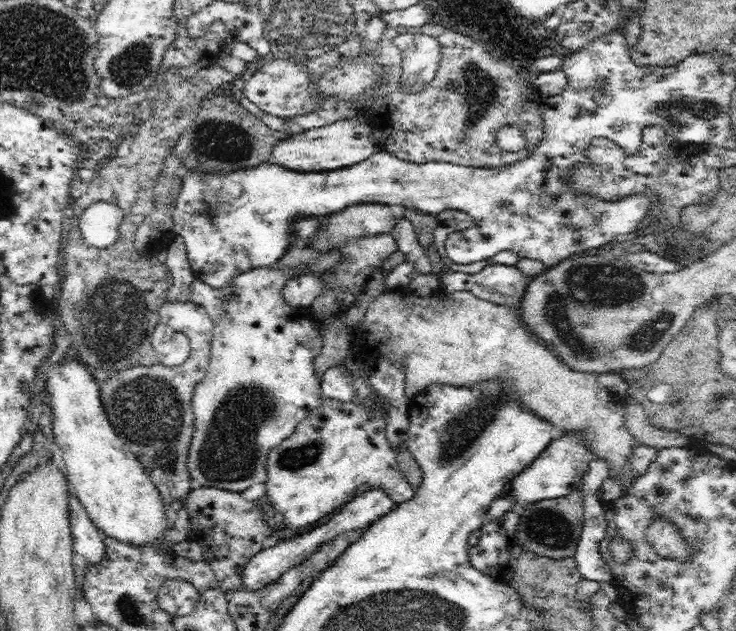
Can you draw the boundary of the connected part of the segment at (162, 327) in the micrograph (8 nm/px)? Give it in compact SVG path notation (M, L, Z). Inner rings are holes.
M164 323L156 324L151 334L151 345L159 363L165 366L181 366L191 356L188 337Z

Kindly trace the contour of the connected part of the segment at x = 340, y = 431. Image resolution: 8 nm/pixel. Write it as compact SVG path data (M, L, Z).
M382 398L376 400L374 406L362 406L361 404L357 404L356 400L344 402L338 399L325 399L321 407L315 408L314 411L310 411L308 416L304 418L303 421L300 421L296 430L286 440L283 440L278 446L270 449L267 458L268 474L265 482L266 494L268 495L268 499L270 499L270 503L274 506L274 510L278 512L278 514L284 516L285 526L292 528L292 530L310 526L310 524L318 522L320 518L324 518L326 514L338 512L348 502L351 502L356 494L358 494L358 490L362 492L362 490L366 490L368 486L371 486L370 488L374 489L384 489L384 491L388 493L388 496L395 502L395 505L403 504L404 502L407 502L406 500L410 500L410 498L414 496L415 489L412 488L412 485L404 478L402 471L399 469L399 464L396 458L397 451L392 448L390 441L387 439L388 408L388 404L386 404Z

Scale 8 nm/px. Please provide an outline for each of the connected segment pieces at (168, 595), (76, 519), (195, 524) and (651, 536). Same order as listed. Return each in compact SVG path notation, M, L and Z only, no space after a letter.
M166 580L158 590L157 601L162 610L170 615L190 615L197 607L199 592L187 580Z
M70 492L69 519L73 538L73 552L82 554L90 563L100 564L105 555L106 535L96 527L84 505Z
M206 486L191 489L187 497L191 526L188 539L202 547L203 558L212 567L222 591L230 594L240 589L246 563L264 548L270 534L264 522L262 506L256 501L244 499L241 492Z
M657 516L647 528L646 541L664 558L674 560L690 560L692 547L686 543L686 539L678 533L676 525L668 521L666 517Z

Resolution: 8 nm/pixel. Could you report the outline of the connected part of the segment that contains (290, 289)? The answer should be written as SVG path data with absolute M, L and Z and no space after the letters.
M309 272L296 279L288 279L282 295L289 306L311 308L316 298L324 292L326 286L321 275Z

